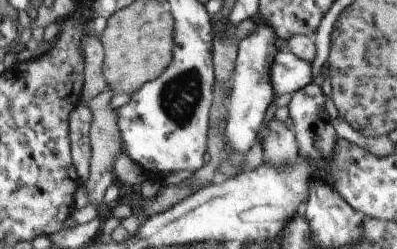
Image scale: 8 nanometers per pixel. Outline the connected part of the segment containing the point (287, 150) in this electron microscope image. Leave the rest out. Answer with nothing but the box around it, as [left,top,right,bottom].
[261,117,298,166]

